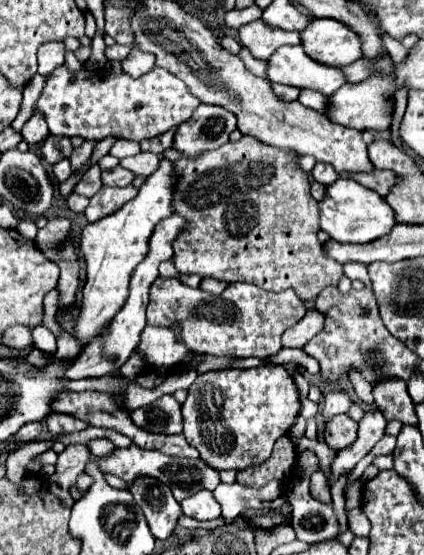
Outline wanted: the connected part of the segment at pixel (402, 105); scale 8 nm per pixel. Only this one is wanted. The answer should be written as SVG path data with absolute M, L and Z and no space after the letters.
M401 87L395 95L395 112L392 117L390 133L394 142L400 142L399 127L407 107L408 89Z

